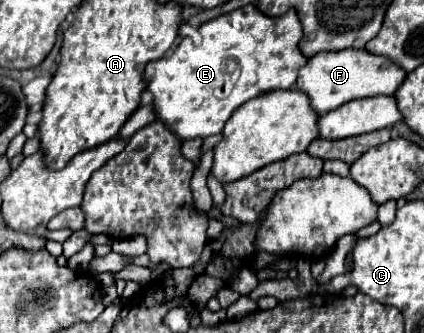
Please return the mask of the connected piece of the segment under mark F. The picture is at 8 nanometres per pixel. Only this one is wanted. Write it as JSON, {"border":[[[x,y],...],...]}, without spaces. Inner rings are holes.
{"border":[[[345,49],[339,53],[317,53],[311,57],[301,69],[295,87],[303,91],[309,97],[311,107],[325,115],[337,107],[341,107],[347,101],[363,99],[363,97],[377,97],[377,95],[393,95],[397,87],[405,79],[405,71],[395,63],[391,63],[387,57],[371,55],[365,49]]]}

